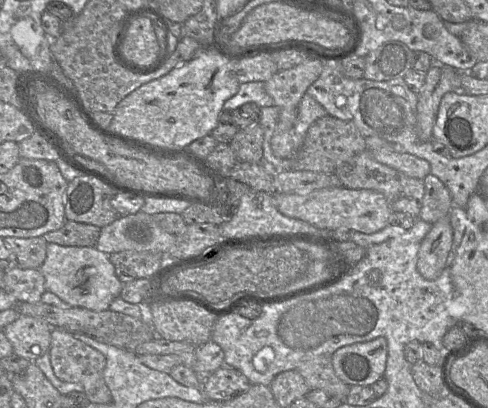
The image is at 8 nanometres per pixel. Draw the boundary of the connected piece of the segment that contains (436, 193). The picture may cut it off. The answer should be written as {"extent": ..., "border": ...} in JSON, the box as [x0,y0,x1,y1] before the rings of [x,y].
{"extent":[419,173,453,224],"border":[[[429,173],[424,178],[425,192],[419,219],[434,224],[449,215],[453,201],[445,184],[435,175]]]}

